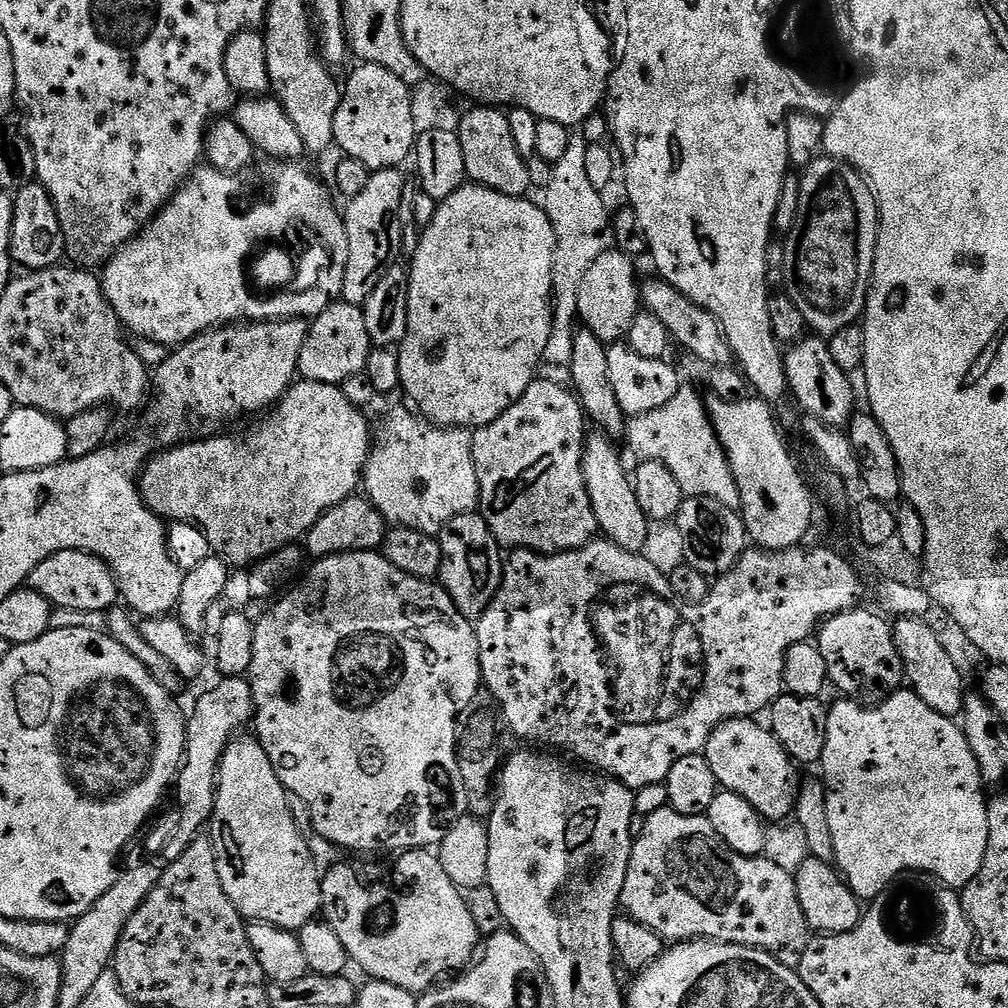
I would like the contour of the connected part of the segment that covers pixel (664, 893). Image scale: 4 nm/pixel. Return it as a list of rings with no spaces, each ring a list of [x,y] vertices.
[[[669,806],[662,810],[654,810],[654,814],[647,816],[643,824],[644,833],[641,836],[639,833],[632,845],[630,866],[626,870],[626,882],[622,886],[622,894],[620,895],[619,907],[627,915],[637,920],[642,926],[650,926],[650,930],[654,930],[665,942],[683,942],[685,940],[698,939],[721,940],[727,944],[750,946],[751,948],[768,952],[774,958],[778,958],[778,962],[782,962],[782,966],[799,969],[802,962],[802,954],[806,954],[806,946],[810,939],[810,929],[806,922],[806,914],[802,914],[802,906],[798,902],[796,878],[793,873],[782,870],[782,866],[774,866],[774,862],[765,860],[763,855],[743,856],[738,854],[738,850],[730,850],[730,846],[726,846],[726,842],[722,842],[722,838],[718,838],[718,833],[714,830],[714,826],[710,826],[707,815],[687,816],[686,814],[678,814]]]

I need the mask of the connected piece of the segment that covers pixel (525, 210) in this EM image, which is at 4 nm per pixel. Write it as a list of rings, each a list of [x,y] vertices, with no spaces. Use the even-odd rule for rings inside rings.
[[[465,183],[463,188],[450,194],[448,200],[441,200],[437,203],[436,215],[440,218],[445,216],[446,219],[453,220],[456,224],[465,224],[468,228],[476,224],[476,236],[460,236],[457,240],[450,241],[449,244],[421,242],[416,252],[410,256],[412,264],[410,263],[408,273],[408,325],[406,326],[406,338],[398,346],[400,388],[413,400],[411,403],[434,424],[446,428],[467,428],[469,430],[486,426],[494,422],[494,418],[510,410],[510,406],[514,406],[514,402],[518,402],[518,398],[526,394],[532,381],[537,379],[536,367],[541,367],[546,350],[546,338],[550,338],[552,329],[552,271],[554,270],[556,239],[554,238],[554,226],[550,226],[550,218],[544,213],[543,207],[539,203],[531,204],[530,201],[531,199],[522,196],[498,194],[493,188],[484,188],[480,184]],[[483,248],[485,248],[484,256],[472,256],[472,252],[480,252]]]

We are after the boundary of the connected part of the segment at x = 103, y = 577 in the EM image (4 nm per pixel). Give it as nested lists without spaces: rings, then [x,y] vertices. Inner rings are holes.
[[[58,550],[58,554],[50,554],[46,562],[38,562],[28,576],[27,587],[46,598],[53,609],[94,610],[107,613],[109,608],[117,607],[120,591],[116,585],[114,574],[104,560],[99,560],[92,552],[82,550]]]

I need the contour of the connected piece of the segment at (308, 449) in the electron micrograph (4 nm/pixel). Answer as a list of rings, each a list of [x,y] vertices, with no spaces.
[[[303,378],[297,379],[295,383],[293,383],[292,387],[285,392],[284,397],[281,398],[278,403],[265,415],[263,418],[265,420],[260,420],[257,422],[253,428],[248,428],[245,432],[236,432],[233,436],[212,436],[209,440],[200,440],[197,444],[184,444],[181,443],[179,446],[172,446],[169,452],[160,452],[151,457],[144,465],[144,471],[140,476],[140,493],[142,494],[144,501],[146,502],[148,509],[152,512],[155,512],[157,516],[163,518],[168,522],[175,522],[178,520],[187,520],[190,524],[197,524],[198,527],[202,529],[202,531],[206,534],[206,538],[210,538],[210,546],[212,547],[213,553],[219,556],[220,559],[225,560],[229,566],[236,566],[236,564],[246,564],[246,566],[252,566],[256,564],[257,561],[264,560],[266,557],[273,555],[278,551],[281,547],[282,542],[296,542],[296,539],[303,537],[312,527],[314,526],[314,522],[318,522],[318,518],[322,518],[322,514],[326,514],[331,508],[334,506],[338,506],[338,502],[340,500],[344,500],[347,496],[353,495],[361,487],[362,477],[364,474],[364,466],[368,462],[368,455],[372,451],[372,445],[374,443],[374,432],[373,429],[368,429],[368,420],[363,411],[361,409],[355,408],[353,404],[350,402],[346,402],[346,394],[342,394],[342,390],[339,386],[335,384],[323,384],[322,382],[314,382],[313,380],[306,380]]]

